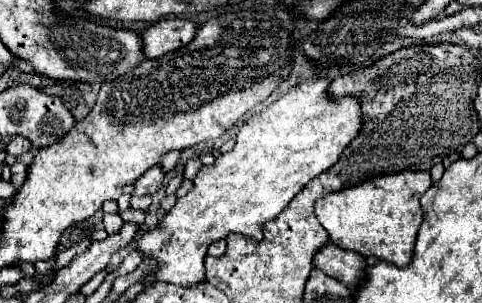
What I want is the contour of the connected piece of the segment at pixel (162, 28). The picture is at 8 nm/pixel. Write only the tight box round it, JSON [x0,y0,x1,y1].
[144,18,198,58]

